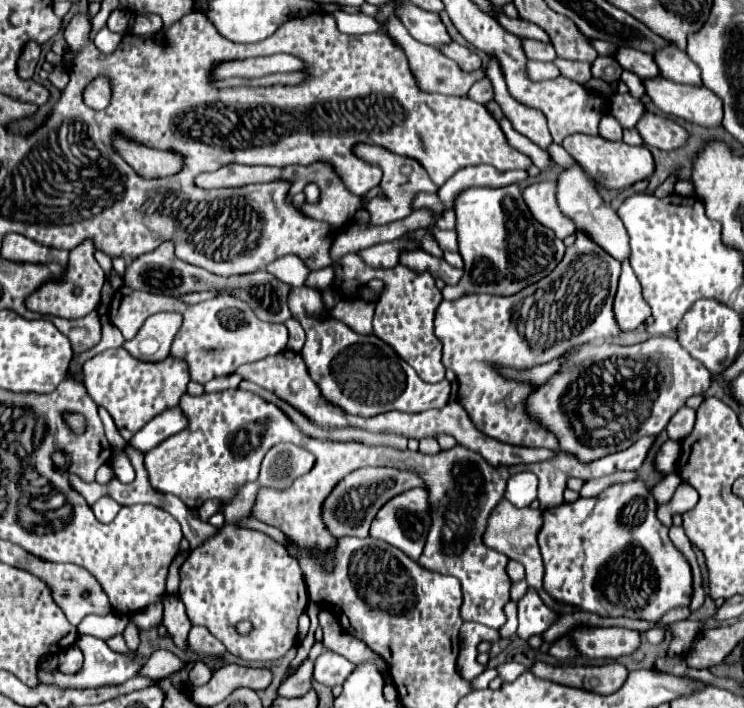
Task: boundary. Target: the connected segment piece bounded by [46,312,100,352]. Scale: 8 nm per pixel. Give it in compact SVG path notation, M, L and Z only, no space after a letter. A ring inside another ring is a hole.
M90 312L86 318L78 320L64 320L54 316L46 316L46 320L50 320L64 336L68 336L74 352L84 352L100 340L100 320L96 320L96 312Z

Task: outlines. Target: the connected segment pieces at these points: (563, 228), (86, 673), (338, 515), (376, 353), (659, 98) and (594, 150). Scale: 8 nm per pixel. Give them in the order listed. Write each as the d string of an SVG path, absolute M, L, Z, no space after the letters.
M532 182L522 190L522 198L532 216L546 228L554 230L560 240L574 234L574 222L566 218L558 208L556 182Z
M80 634L78 644L82 646L82 652L84 652L84 666L76 674L63 674L58 669L52 672L38 670L38 678L44 684L58 684L62 688L100 688L100 686L110 686L110 684L122 684L122 682L134 678L146 662L146 658L138 652L136 652L136 656L120 656L118 652L112 652L104 640L98 640L94 636Z
M366 466L358 468L352 474L348 474L332 492L330 500L324 502L324 522L326 528L336 536L356 536L366 538L370 530L370 522L374 520L376 512L394 496L402 494L404 490L424 486L424 480L414 470L398 470L398 468L386 468L386 466Z
M308 286L292 288L292 296L288 296L288 308L296 314L296 320L306 330L306 344L304 344L300 356L304 358L312 380L320 386L324 398L328 398L332 404L340 406L344 412L348 412L352 416L360 416L360 418L372 418L372 416L378 416L378 414L384 414L384 412L390 412L390 410L424 412L424 410L430 410L430 408L444 408L446 406L448 394L450 394L450 382L448 380L442 380L442 382L436 382L436 384L428 384L428 382L420 380L420 376L416 376L416 372L412 372L410 364L406 364L380 338L376 338L374 334L370 334L370 336L356 334L346 324L332 320L324 312L322 296L320 296L318 290L308 288Z
M656 76L642 82L646 94L664 114L714 128L722 122L722 100L704 86L686 86Z
M572 134L562 142L562 146L586 170L586 174L594 182L610 190L628 188L638 180L650 178L654 172L654 158L646 146L628 146L624 142L610 142L604 140L602 136L586 136L586 134Z

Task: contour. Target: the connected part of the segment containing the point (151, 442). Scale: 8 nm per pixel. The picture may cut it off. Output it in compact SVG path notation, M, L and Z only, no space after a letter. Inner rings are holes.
M178 406L170 408L170 410L154 416L154 420L148 422L144 428L140 428L140 432L136 432L136 436L132 436L132 440L128 444L132 448L136 448L138 452L146 454L148 450L158 446L168 436L184 430L186 424L188 422L186 422L186 416L182 414L182 410Z

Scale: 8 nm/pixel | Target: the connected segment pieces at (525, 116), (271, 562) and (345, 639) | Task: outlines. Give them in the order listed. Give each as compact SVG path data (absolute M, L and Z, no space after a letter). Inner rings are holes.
M492 60L488 64L488 78L494 84L494 100L498 102L498 106L502 108L504 116L512 122L512 126L516 128L516 132L524 134L526 138L530 138L534 144L538 144L540 148L548 150L548 146L552 144L552 136L548 132L544 114L540 110L532 110L520 102L516 102L504 82L504 74L500 72L500 64L496 64L496 60Z
M222 524L208 540L198 548L192 548L180 570L180 600L186 606L186 616L192 626L206 626L212 636L216 636L230 654L242 660L274 662L282 658L298 640L298 618L308 604L308 588L304 584L304 574L294 558L288 556L286 548L274 542L264 532L238 528L234 524ZM240 620L250 620L254 630L248 636L236 632Z
M322 608L318 618L320 618L320 626L324 630L324 646L328 650L344 656L352 664L360 664L360 662L370 660L374 656L374 652L364 642L356 640L354 636L348 636L342 630L342 626L338 624L338 620L336 620L336 616L332 612Z

